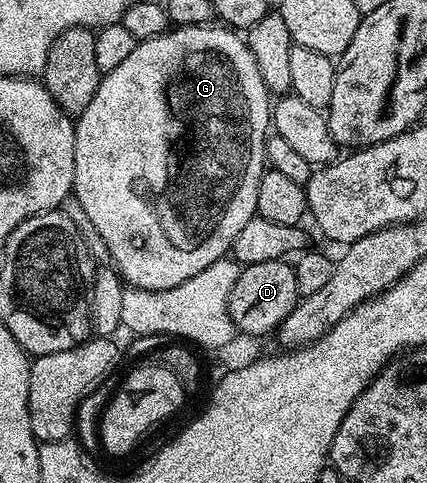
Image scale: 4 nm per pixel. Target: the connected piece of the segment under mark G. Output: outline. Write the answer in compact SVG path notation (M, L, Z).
M223 24L169 28L158 36L137 42L134 52L130 52L130 56L126 56L118 68L101 77L94 100L90 100L86 112L79 114L74 122L76 135L72 194L75 201L82 204L82 212L90 216L90 224L94 224L98 236L106 240L111 265L129 287L137 290L169 290L190 280L190 276L198 276L198 272L210 268L210 264L231 251L234 236L238 236L238 232L242 232L242 228L246 228L246 224L257 217L258 184L266 169L264 143L268 140L271 120L270 95L262 84L262 74L258 72L258 64L254 64L247 41L237 31Z

